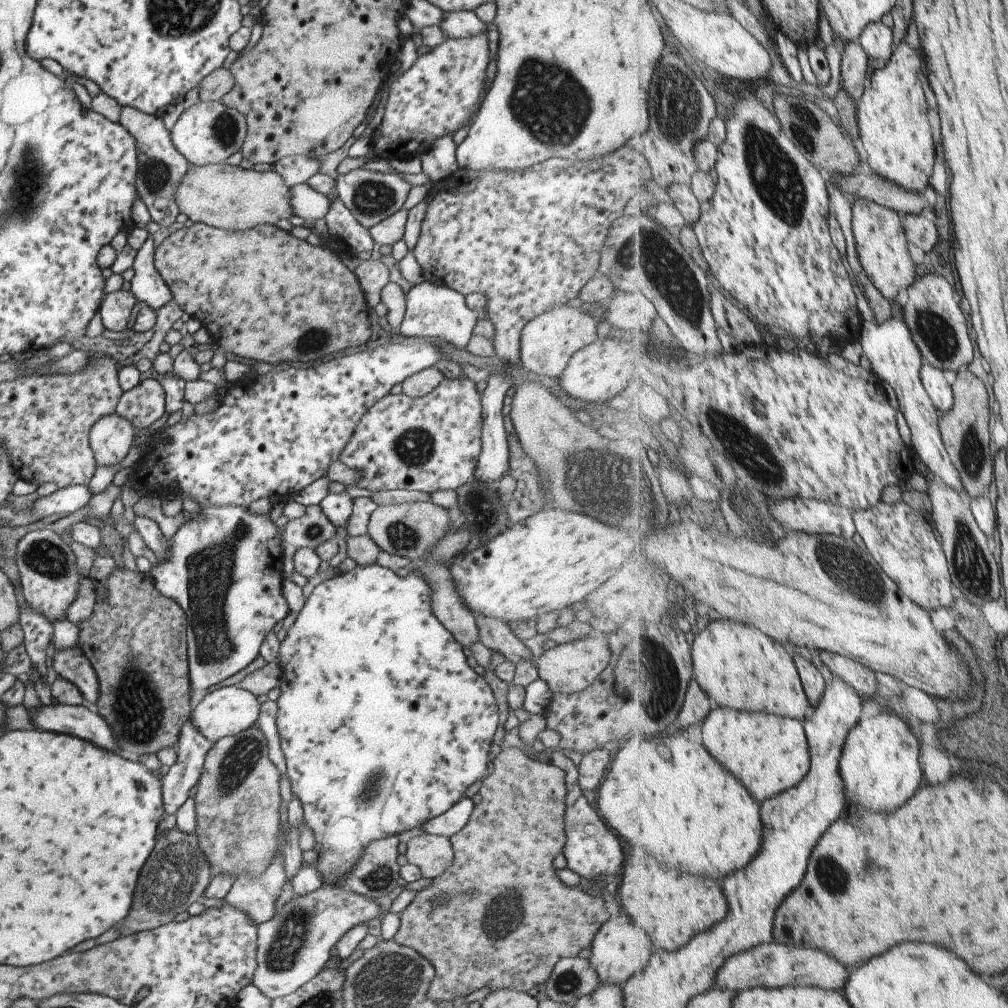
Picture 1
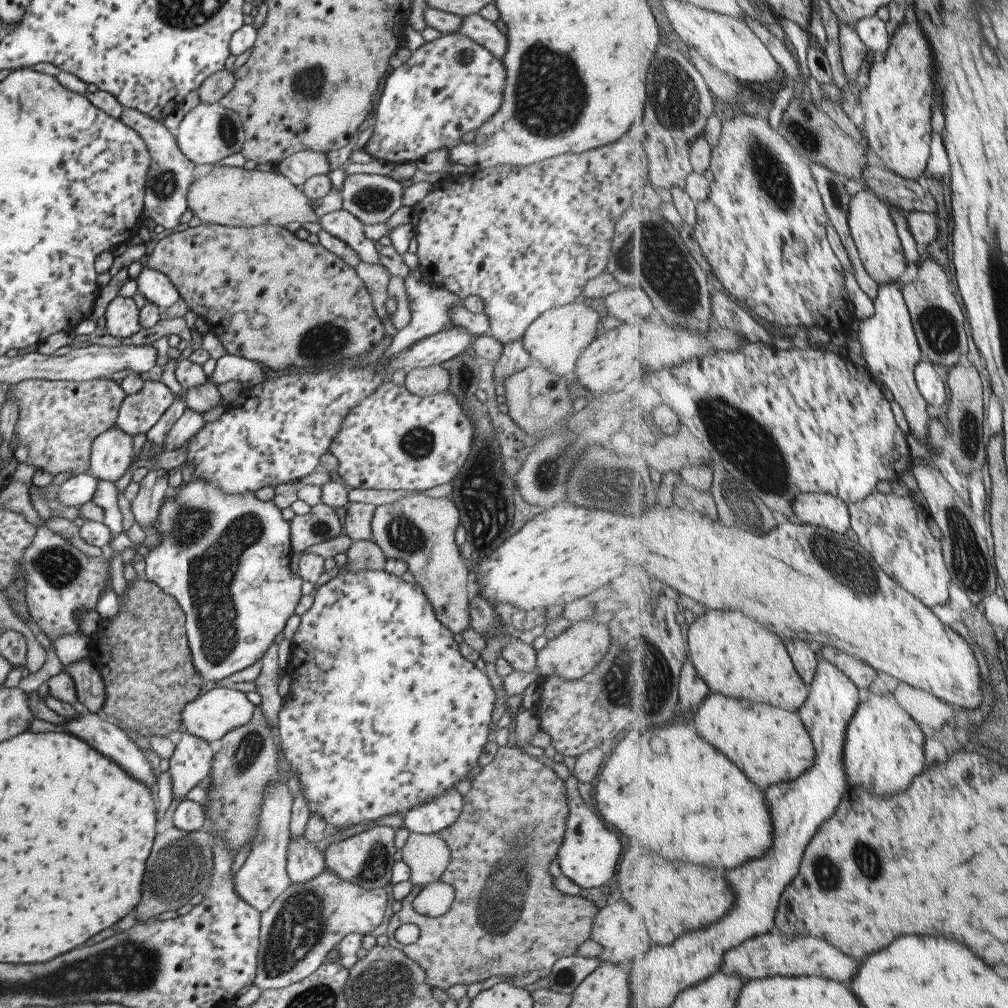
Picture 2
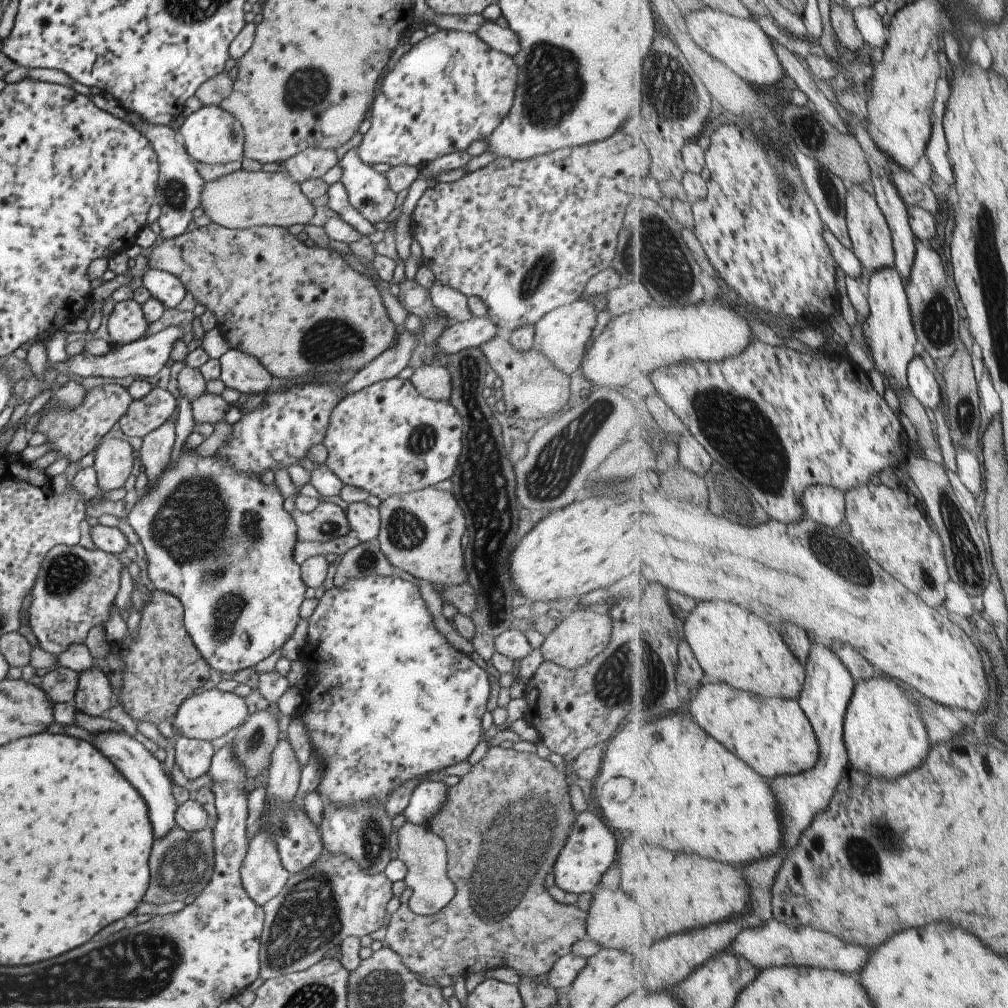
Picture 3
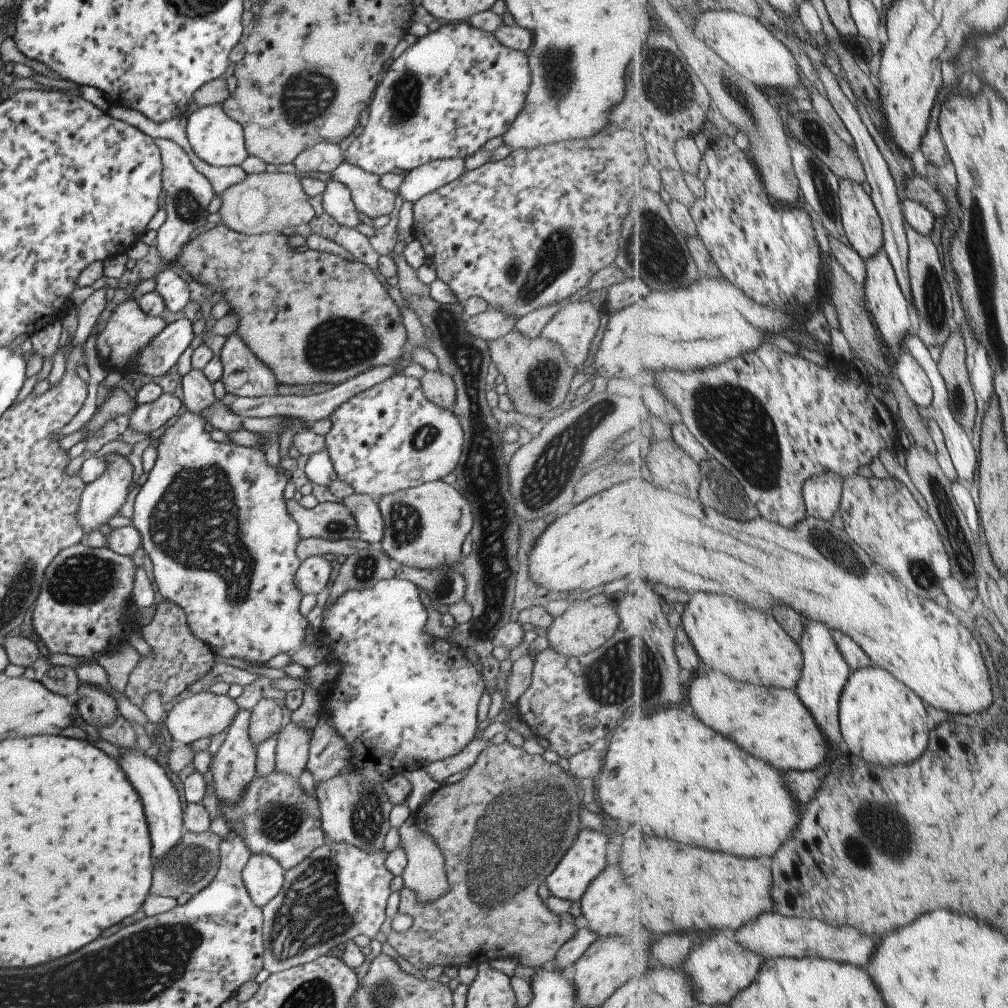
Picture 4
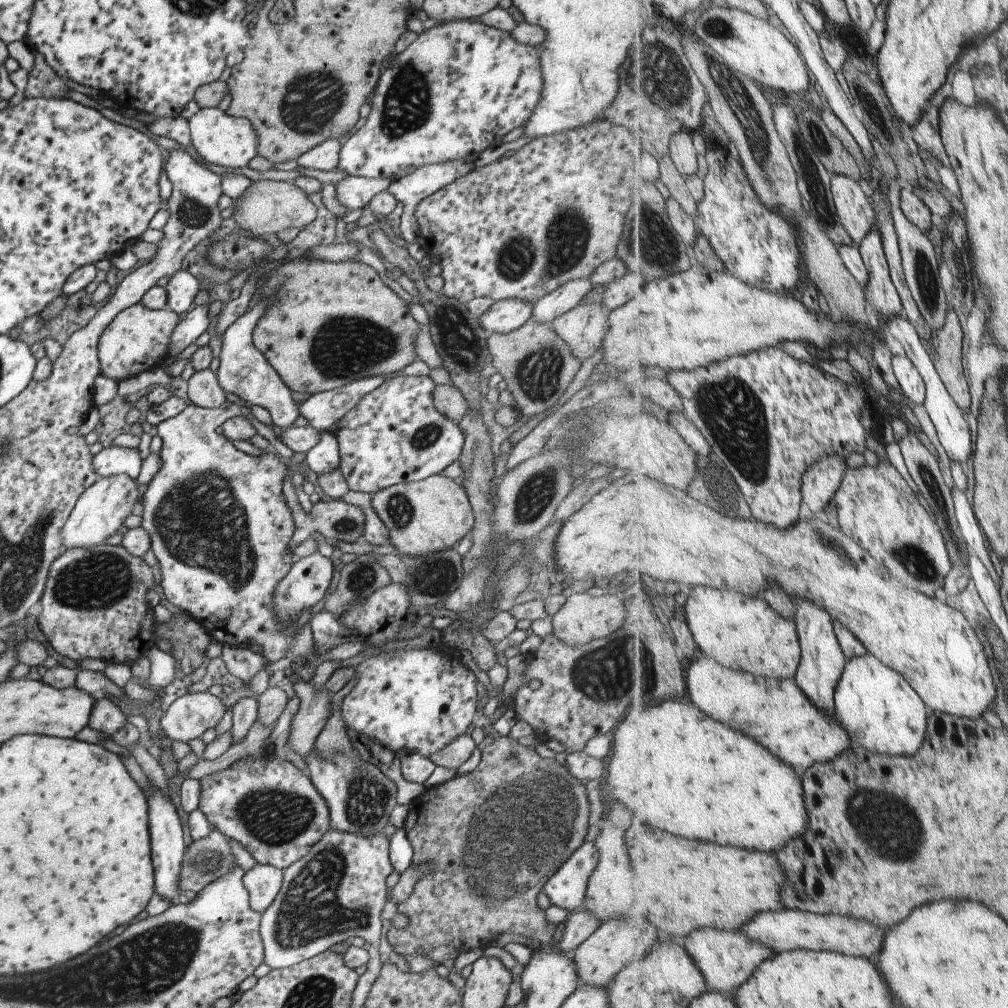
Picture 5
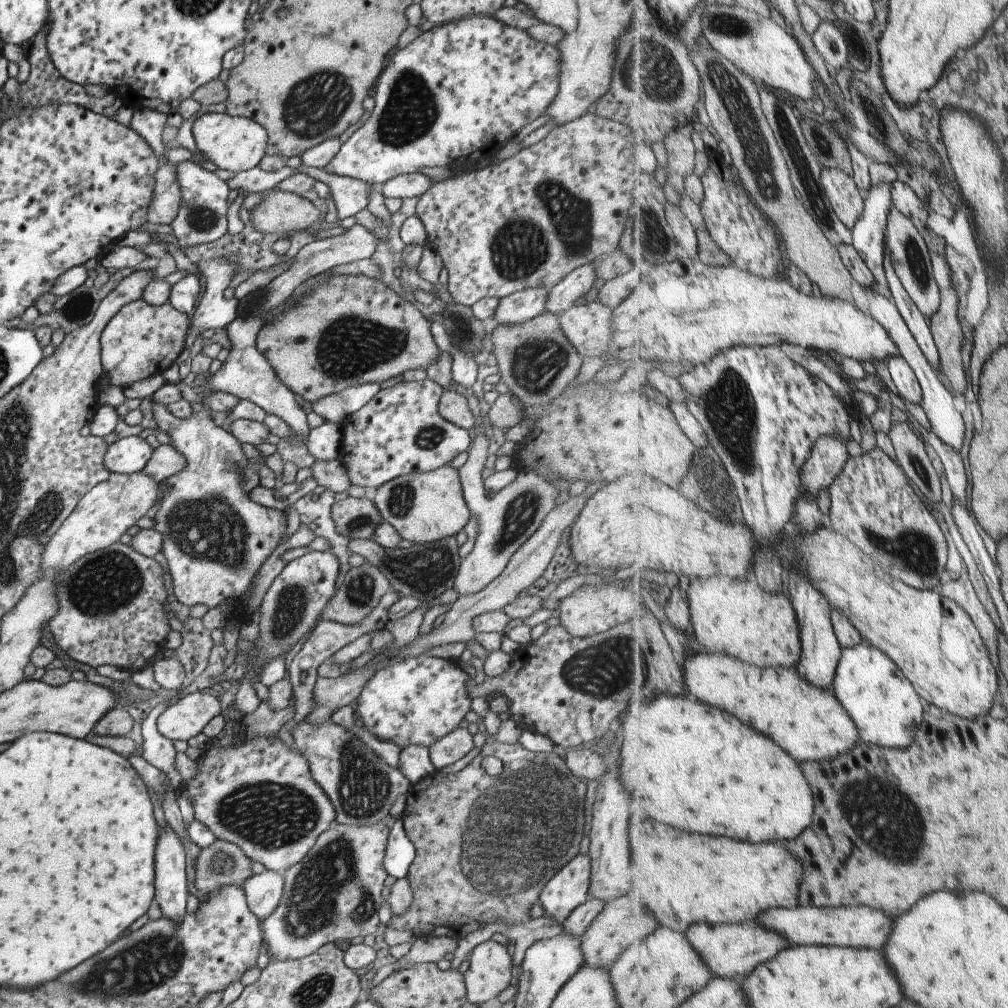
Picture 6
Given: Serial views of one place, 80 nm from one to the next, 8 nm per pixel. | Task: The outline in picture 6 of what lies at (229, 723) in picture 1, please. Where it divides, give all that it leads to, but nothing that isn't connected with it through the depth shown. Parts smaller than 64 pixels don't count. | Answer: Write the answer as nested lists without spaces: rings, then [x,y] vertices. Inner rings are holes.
[[[199,691],[179,696],[159,714],[155,721],[156,730],[171,742],[186,742],[201,733],[211,718],[221,713],[218,701],[218,698]]]

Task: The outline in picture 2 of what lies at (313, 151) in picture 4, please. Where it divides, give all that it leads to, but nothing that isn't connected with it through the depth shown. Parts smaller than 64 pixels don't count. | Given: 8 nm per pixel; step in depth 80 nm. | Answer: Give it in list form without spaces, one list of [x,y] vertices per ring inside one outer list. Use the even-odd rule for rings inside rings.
[[[299,151],[287,155],[273,165],[294,187],[300,187],[308,178],[315,175],[327,175],[328,164],[324,153]]]

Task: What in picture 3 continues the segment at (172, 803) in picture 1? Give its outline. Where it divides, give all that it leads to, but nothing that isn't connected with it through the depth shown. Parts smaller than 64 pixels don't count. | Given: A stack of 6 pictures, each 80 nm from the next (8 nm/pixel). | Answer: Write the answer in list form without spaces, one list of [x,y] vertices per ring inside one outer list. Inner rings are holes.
[[[180,738],[174,744],[174,764],[185,780],[201,778],[208,772],[213,748],[203,739]]]

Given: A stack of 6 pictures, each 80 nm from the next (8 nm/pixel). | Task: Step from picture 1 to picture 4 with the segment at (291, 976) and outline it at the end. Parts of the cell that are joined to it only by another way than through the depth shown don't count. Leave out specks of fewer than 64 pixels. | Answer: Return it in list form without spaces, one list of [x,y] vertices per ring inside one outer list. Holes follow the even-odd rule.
[[[325,840],[319,848],[314,848],[305,860],[287,869],[280,890],[260,907],[262,968],[273,974],[311,962],[327,954],[331,948],[352,941],[359,934],[372,940],[385,920],[386,900],[391,892],[389,882],[392,874],[384,867],[385,856],[383,849],[377,853],[366,853],[350,844]]]

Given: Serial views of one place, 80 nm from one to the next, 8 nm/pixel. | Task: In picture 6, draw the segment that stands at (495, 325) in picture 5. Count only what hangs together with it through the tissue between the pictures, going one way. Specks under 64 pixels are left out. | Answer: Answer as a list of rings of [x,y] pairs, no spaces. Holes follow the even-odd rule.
[[[537,286],[537,288],[525,288],[510,296],[499,299],[499,306],[493,312],[494,325],[521,324],[542,314],[545,308],[545,300],[549,296],[549,288]]]

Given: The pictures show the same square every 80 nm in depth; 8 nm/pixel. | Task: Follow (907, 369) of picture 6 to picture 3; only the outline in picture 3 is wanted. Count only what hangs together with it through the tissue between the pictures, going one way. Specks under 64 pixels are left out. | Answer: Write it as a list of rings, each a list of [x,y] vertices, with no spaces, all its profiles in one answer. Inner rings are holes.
[[[915,357],[908,368],[910,392],[913,393],[925,406],[934,412],[941,406],[942,386],[936,379],[933,369],[930,369],[924,358]]]

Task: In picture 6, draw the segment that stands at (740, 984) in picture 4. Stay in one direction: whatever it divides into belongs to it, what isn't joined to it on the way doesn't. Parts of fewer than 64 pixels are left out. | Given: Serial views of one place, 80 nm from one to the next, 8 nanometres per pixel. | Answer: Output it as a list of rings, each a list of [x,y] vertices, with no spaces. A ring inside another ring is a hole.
[[[757,921],[741,924],[697,924],[693,932],[687,932],[689,942],[700,953],[705,964],[710,968],[713,978],[742,980],[755,971],[760,964],[775,958],[779,952],[790,947],[785,937],[769,932]]]

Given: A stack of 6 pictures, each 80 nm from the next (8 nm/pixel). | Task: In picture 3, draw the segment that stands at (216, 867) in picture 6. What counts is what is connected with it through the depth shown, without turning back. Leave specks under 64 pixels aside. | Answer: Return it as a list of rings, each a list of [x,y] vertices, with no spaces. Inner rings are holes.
[[[175,826],[162,838],[154,838],[148,858],[149,880],[142,902],[163,904],[163,902],[183,901],[188,893],[198,894],[209,882],[214,867],[212,831],[201,829],[185,832]]]

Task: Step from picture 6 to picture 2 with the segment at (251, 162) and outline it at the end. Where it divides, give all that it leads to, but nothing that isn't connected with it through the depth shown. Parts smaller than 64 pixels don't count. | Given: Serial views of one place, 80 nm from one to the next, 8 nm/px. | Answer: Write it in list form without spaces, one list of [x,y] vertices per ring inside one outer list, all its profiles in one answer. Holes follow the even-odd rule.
[[[199,103],[184,114],[174,131],[177,148],[193,164],[217,164],[225,156],[240,152],[244,141],[244,128],[241,117],[221,104]]]

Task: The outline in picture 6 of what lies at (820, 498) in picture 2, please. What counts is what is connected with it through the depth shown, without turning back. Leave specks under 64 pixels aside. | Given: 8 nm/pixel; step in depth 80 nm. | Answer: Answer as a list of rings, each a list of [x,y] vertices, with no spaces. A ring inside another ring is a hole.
[[[821,436],[815,442],[815,448],[805,462],[803,469],[802,490],[807,490],[813,498],[819,498],[823,490],[837,480],[848,464],[847,446],[841,438]]]

